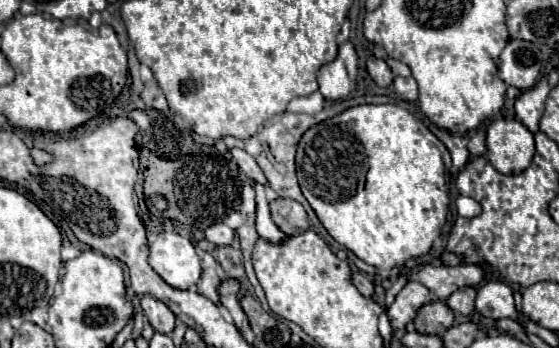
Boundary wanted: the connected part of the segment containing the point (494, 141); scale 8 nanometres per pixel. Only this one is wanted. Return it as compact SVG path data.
M498 119L488 127L488 161L500 173L522 173L534 157L534 135L518 119Z

